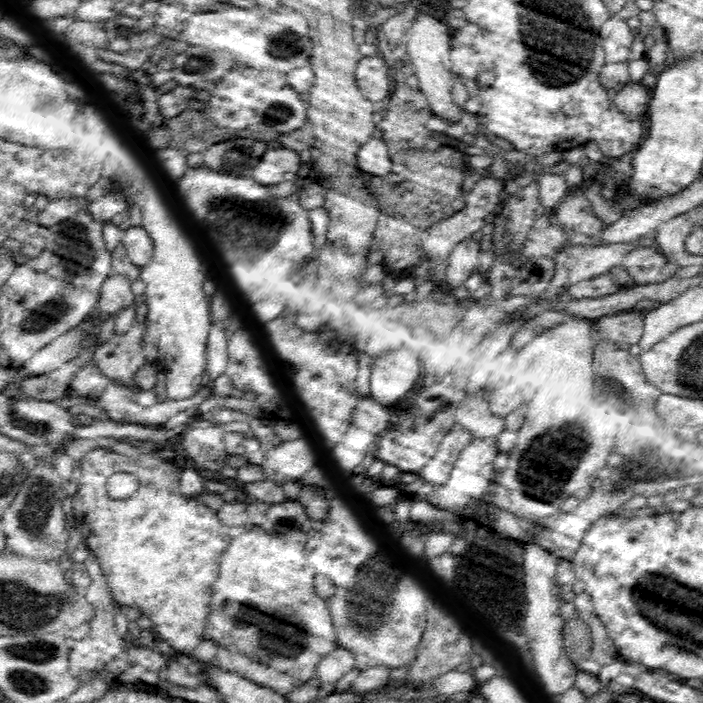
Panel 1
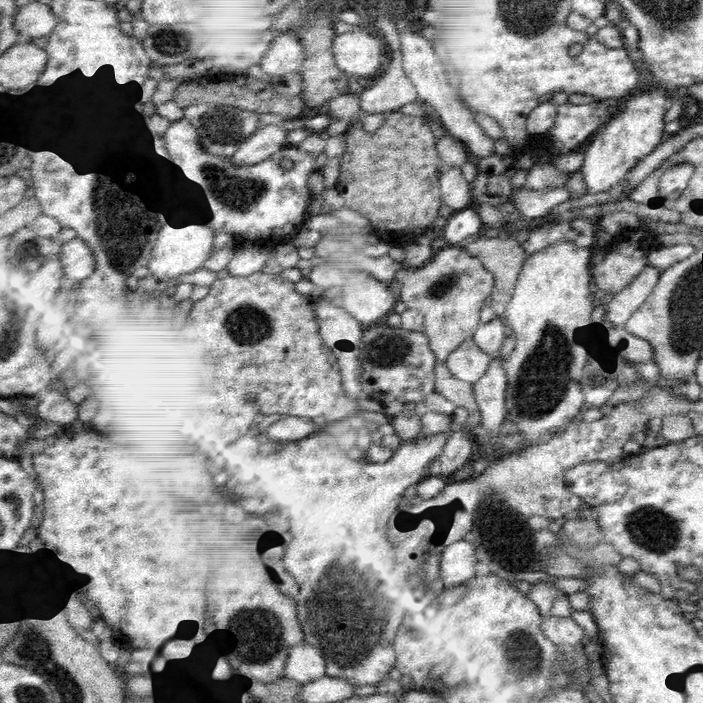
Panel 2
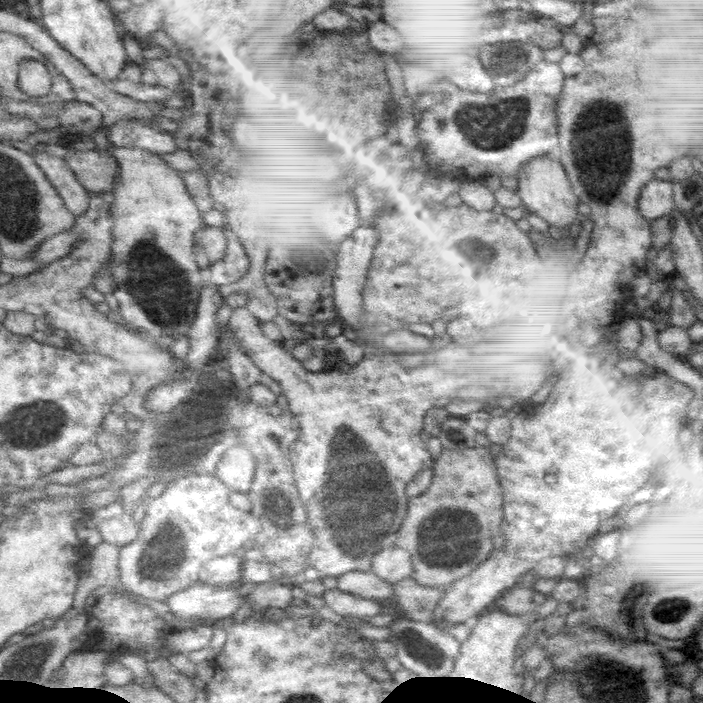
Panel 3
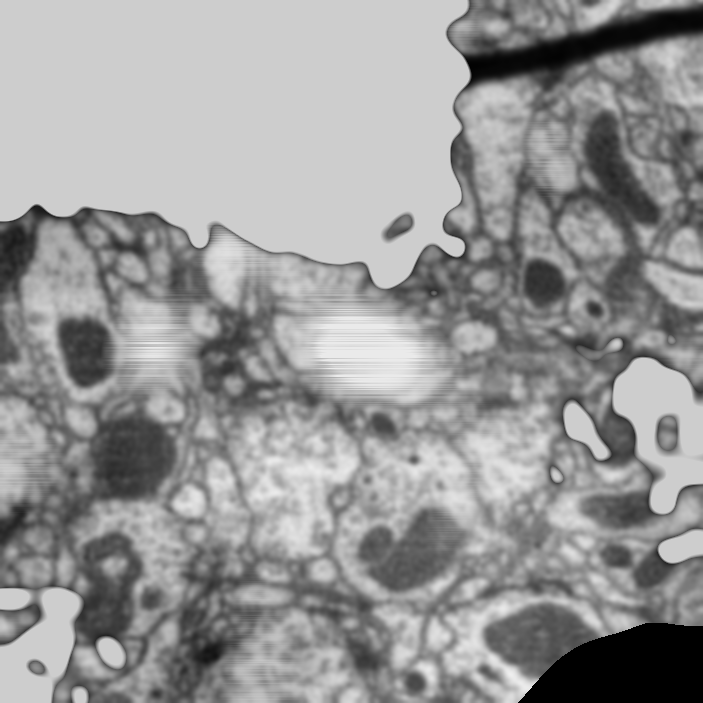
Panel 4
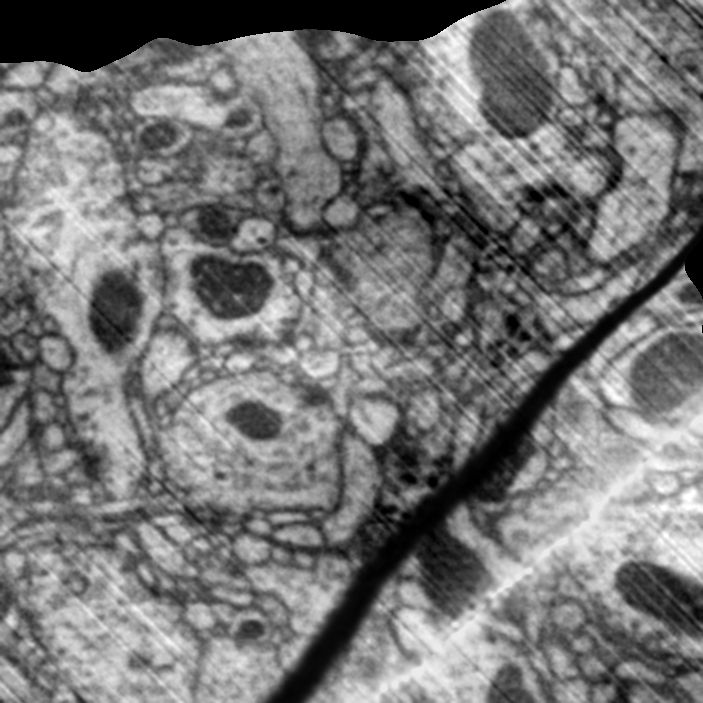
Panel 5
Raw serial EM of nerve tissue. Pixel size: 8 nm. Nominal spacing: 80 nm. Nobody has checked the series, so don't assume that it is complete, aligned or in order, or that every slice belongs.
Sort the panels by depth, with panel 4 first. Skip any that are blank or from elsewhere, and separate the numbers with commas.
4, 1, 5, 3, 2

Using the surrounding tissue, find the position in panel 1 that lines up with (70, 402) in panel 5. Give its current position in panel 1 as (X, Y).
(147, 298)

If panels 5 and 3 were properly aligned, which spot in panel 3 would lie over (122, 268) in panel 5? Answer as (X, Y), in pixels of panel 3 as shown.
(597, 110)

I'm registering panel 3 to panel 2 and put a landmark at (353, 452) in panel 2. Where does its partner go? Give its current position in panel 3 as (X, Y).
(343, 362)

